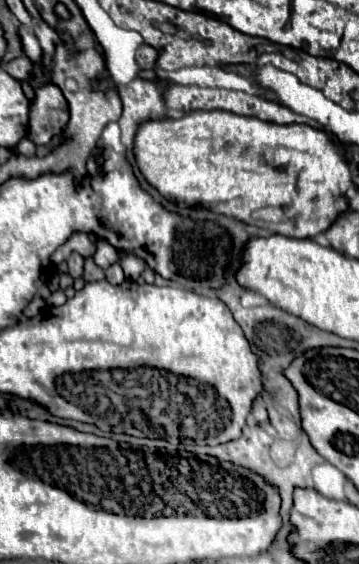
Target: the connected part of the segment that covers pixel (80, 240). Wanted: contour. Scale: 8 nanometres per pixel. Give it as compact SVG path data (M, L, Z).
M74 232L52 256L50 256L50 260L52 260L52 264L60 264L64 258L66 258L66 254L68 252L78 252L78 254L82 254L84 258L86 256L92 256L94 254L94 244L88 240L88 236L84 234L84 232Z

